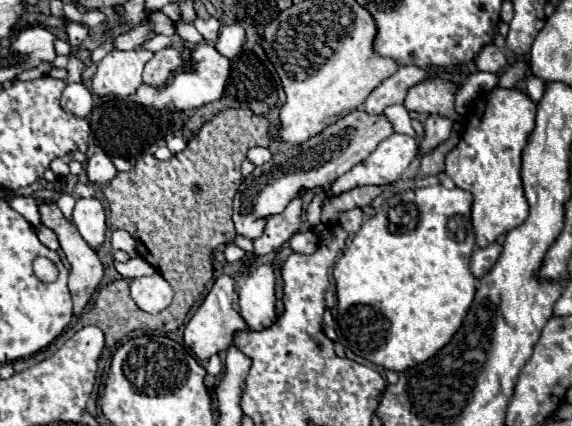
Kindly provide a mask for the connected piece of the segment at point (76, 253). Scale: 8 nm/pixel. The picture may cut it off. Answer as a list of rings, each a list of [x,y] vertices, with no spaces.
[[[41,203],[39,205],[39,215],[41,215],[41,223],[45,227],[49,227],[57,235],[57,239],[61,243],[61,249],[63,249],[69,265],[71,265],[69,289],[71,289],[71,297],[73,297],[73,311],[75,311],[75,315],[79,315],[85,309],[85,305],[89,303],[89,299],[91,299],[93,291],[97,289],[99,281],[103,279],[103,265],[101,265],[99,257],[97,257],[97,253],[83,241],[77,227],[69,219],[65,219],[65,215],[57,207],[57,203]]]

